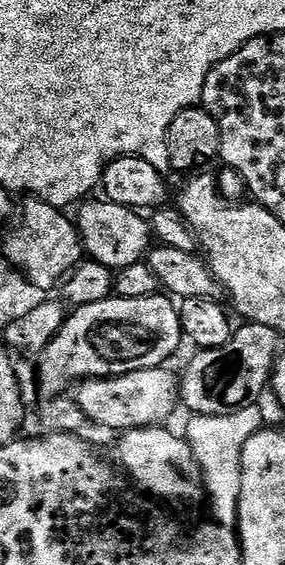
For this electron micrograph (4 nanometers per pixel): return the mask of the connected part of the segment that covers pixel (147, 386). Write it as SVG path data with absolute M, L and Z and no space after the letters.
M166 366L146 367L128 375L112 375L109 379L89 379L78 384L79 392L73 395L88 420L99 427L108 427L114 433L132 431L138 427L157 427L166 424L167 418L181 403L181 383Z

